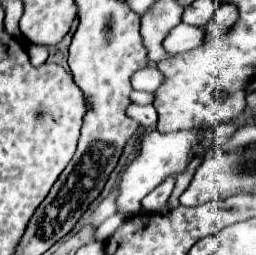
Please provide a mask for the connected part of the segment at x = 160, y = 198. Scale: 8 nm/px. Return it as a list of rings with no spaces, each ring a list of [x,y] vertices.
[[[170,176],[166,178],[162,184],[158,184],[144,200],[142,200],[142,208],[146,212],[158,212],[162,210],[166,204],[168,204],[168,198],[174,190],[174,184],[176,184],[176,176]]]

